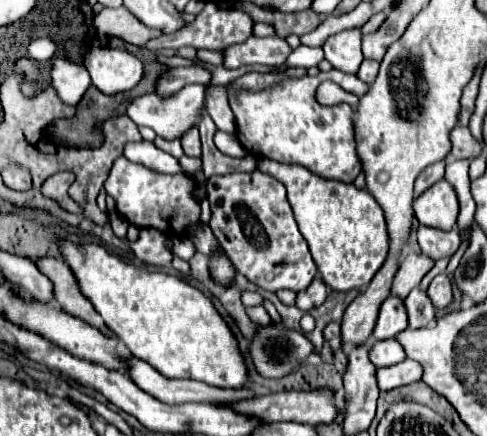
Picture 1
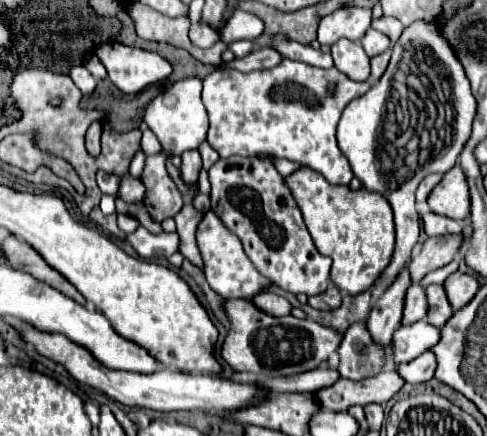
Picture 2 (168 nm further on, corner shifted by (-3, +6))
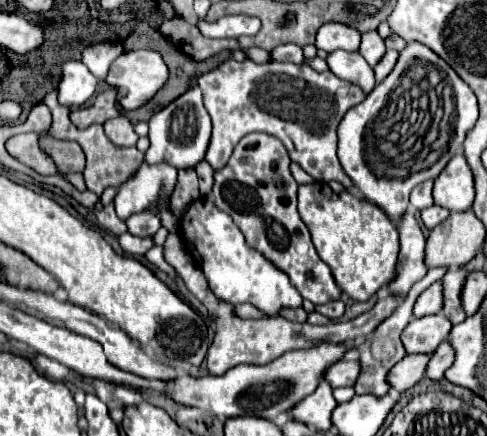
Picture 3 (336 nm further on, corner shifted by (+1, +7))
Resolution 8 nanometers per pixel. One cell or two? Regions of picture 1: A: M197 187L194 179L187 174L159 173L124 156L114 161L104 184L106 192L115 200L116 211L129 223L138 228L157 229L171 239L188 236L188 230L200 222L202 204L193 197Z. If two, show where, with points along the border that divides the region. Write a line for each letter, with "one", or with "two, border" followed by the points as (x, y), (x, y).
A: one

